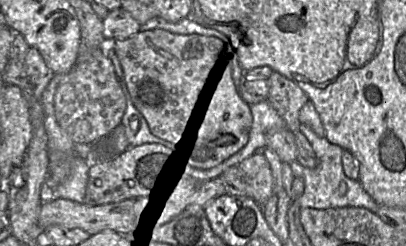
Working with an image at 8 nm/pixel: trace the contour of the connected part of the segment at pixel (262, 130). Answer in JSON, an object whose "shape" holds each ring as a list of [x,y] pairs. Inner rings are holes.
{"shape":[[[268,101],[251,104],[253,124],[249,134],[249,141],[238,153],[223,162],[224,168],[229,170],[247,158],[263,153],[267,147],[268,136],[272,131],[285,128],[285,122]]]}

